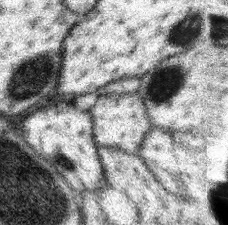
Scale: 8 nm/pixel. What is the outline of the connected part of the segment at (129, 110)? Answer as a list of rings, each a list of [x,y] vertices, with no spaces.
[[[139,92],[100,96],[89,112],[92,116],[93,136],[97,146],[115,147],[124,152],[138,154],[146,132],[152,127],[144,99]]]

